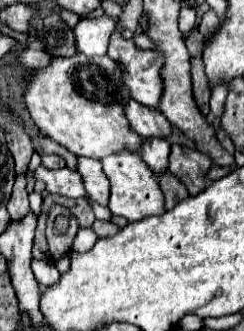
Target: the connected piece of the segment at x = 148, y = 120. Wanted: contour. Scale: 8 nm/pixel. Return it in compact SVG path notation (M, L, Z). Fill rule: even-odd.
M133 99L125 103L125 119L129 121L131 131L135 131L141 137L167 137L171 133L171 123L159 113L159 109L147 109L147 105L141 105Z

